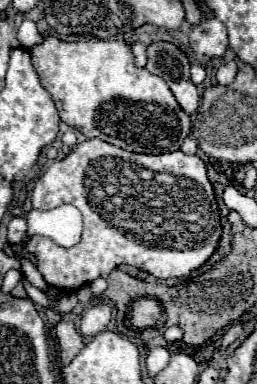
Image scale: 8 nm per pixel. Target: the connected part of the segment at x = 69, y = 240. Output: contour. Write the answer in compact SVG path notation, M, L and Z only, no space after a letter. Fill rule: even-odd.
M64 204L49 211L32 211L26 215L26 237L46 235L62 247L72 247L82 235L82 215L72 204Z

